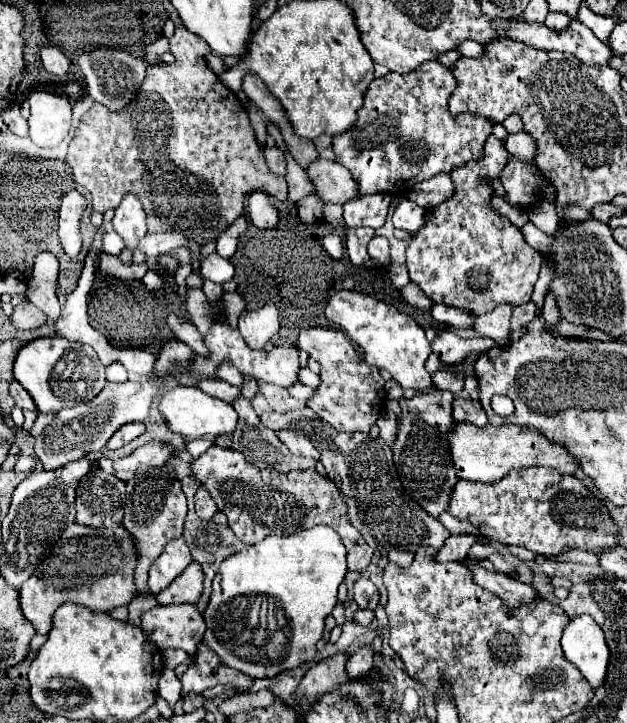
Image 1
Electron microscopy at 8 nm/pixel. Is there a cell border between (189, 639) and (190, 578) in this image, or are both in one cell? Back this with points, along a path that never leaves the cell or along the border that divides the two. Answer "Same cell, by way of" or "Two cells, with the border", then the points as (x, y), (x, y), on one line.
Two cells, with the border (158, 604), (196, 604)

